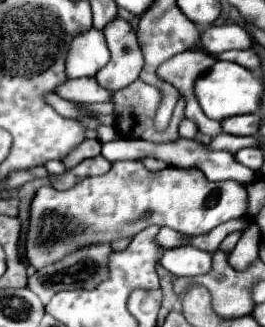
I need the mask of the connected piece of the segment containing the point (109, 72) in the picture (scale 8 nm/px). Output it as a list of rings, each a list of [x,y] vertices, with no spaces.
[[[116,16],[112,22],[108,22],[102,32],[108,42],[110,62],[96,74],[96,80],[102,88],[114,92],[140,76],[142,52],[130,22],[122,16]]]

